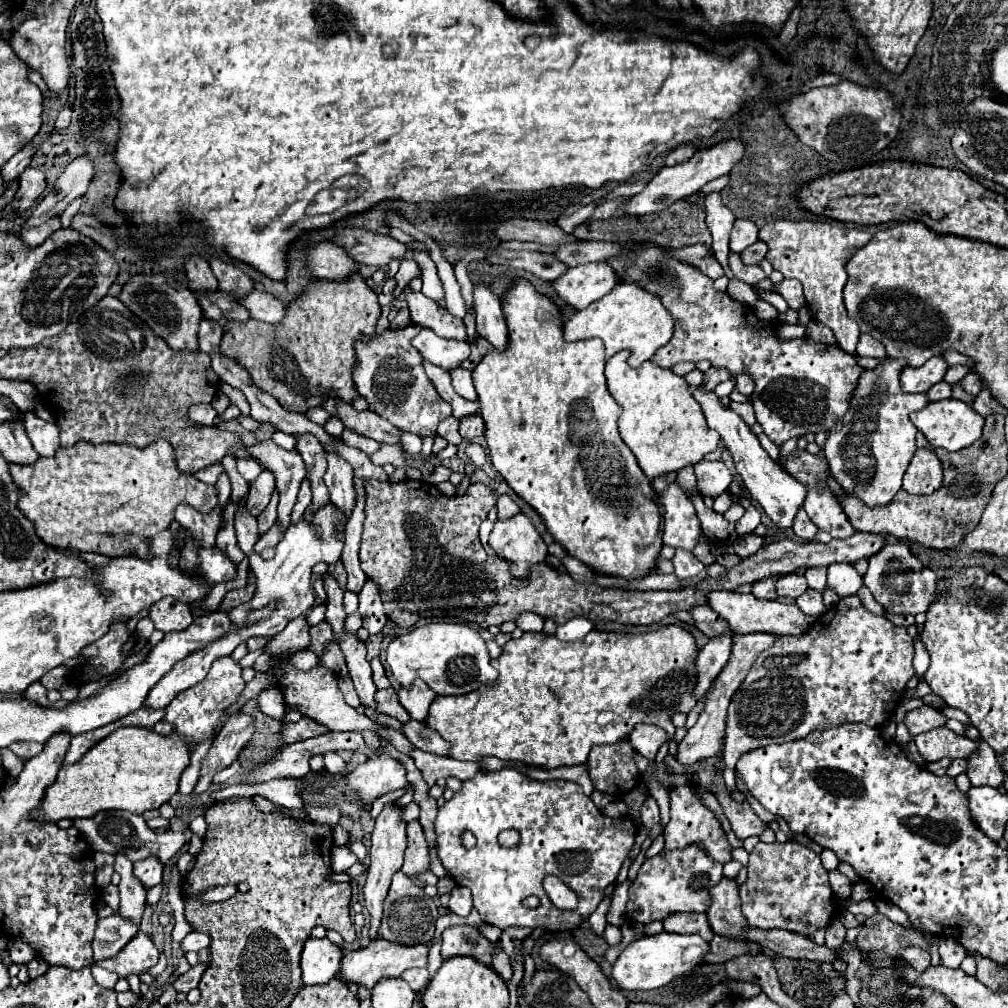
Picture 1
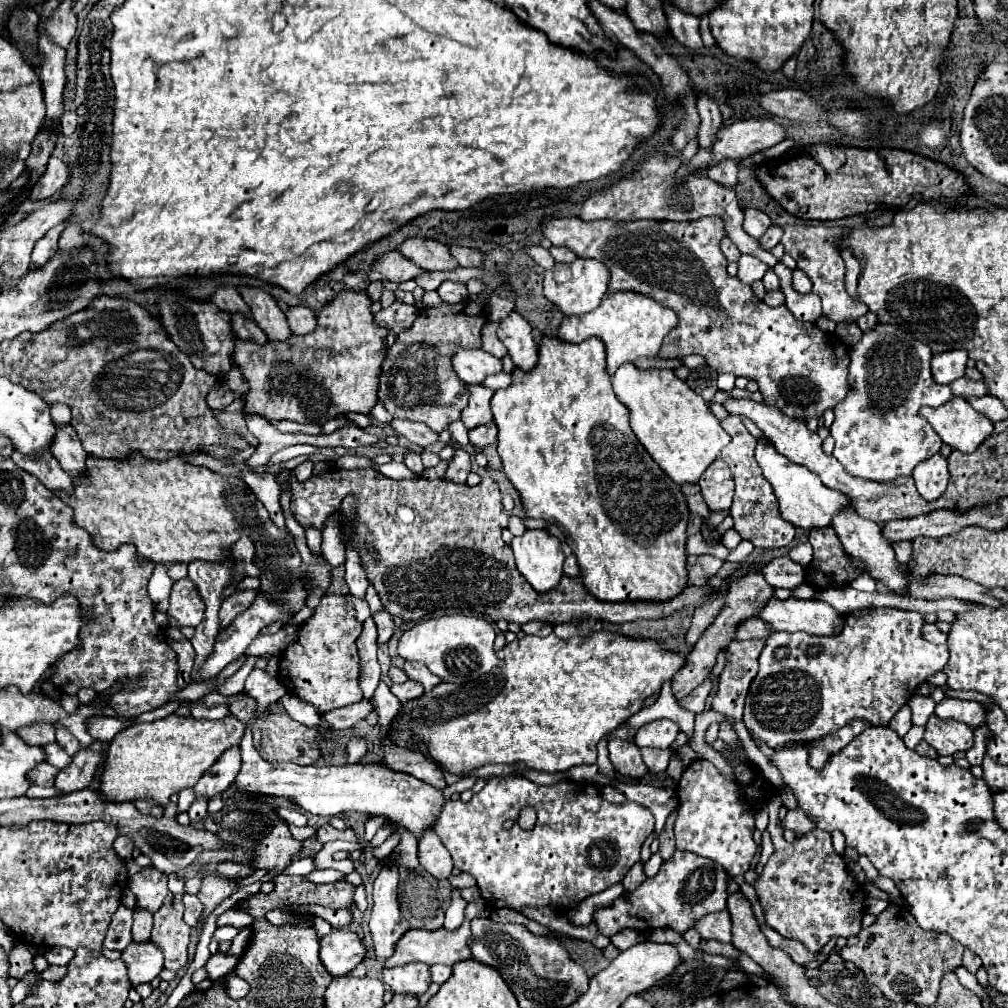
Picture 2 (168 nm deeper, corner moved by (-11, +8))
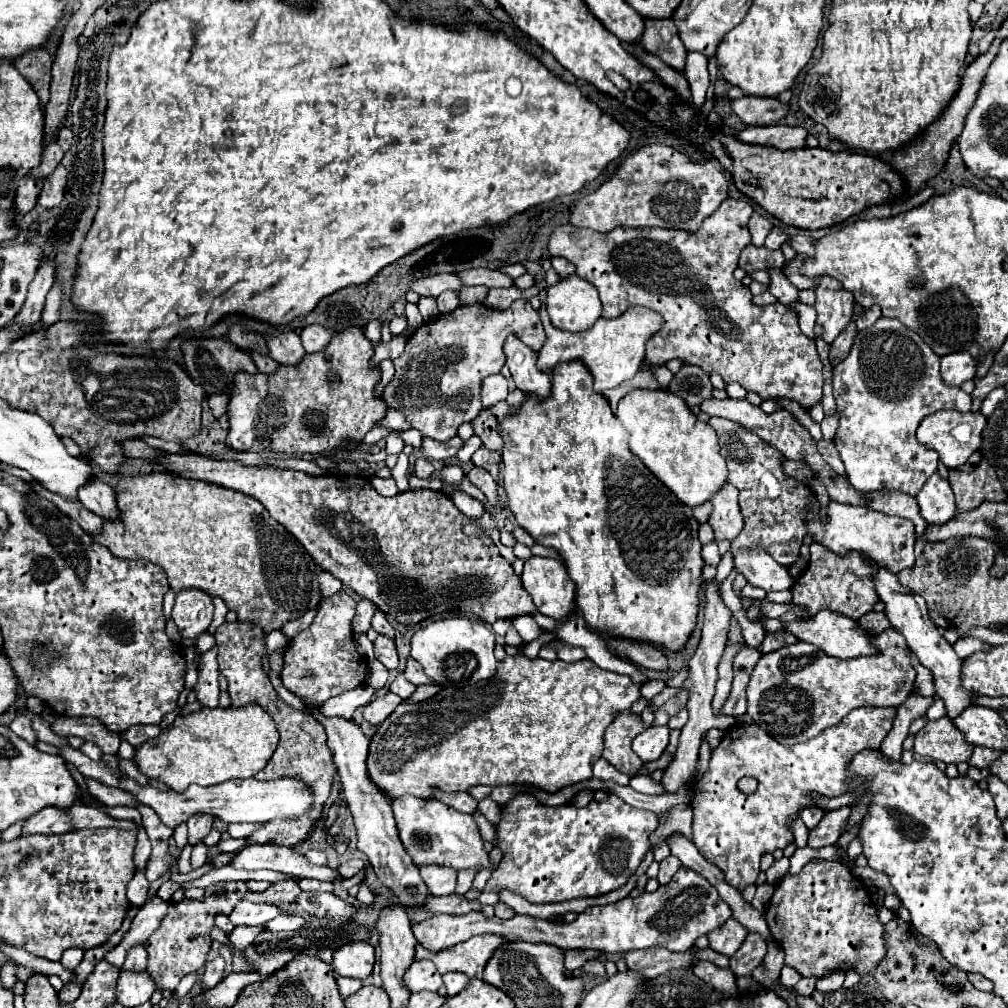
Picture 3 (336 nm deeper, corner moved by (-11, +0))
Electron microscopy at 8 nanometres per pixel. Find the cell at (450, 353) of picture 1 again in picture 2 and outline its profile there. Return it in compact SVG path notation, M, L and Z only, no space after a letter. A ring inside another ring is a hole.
M458 349L454 357L454 369L466 385L480 385L488 375L502 371L502 361L482 349Z

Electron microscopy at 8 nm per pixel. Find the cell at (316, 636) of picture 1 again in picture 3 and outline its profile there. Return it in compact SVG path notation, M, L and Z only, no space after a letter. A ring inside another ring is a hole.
M344 591L322 601L314 623L298 633L284 651L284 669L280 673L282 683L288 691L298 695L308 705L322 705L326 699L336 697L344 691L364 685L368 673L368 661L356 651L352 617L356 601Z

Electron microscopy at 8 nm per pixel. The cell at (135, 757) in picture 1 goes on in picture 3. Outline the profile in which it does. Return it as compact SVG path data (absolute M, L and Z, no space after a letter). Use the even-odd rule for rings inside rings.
M246 705L242 709L216 707L178 715L176 721L162 729L156 739L136 747L132 761L148 779L156 779L168 785L168 789L180 793L192 783L210 787L228 779L246 779L256 775L272 757L276 743L276 725L260 705Z

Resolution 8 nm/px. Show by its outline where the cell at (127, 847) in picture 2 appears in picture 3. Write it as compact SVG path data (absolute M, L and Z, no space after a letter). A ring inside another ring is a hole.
M74 801L70 809L58 809L58 807L46 807L34 817L30 817L22 829L22 835L32 833L68 833L74 829L84 827L120 827L131 830L137 834L134 821L118 821L108 817L102 811L92 811L84 803Z

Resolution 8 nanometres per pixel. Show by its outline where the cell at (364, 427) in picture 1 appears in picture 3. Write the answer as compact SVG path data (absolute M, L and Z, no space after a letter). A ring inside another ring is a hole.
M458 435L452 437L450 441L446 441L446 443L440 443L440 441L434 441L434 439L430 439L430 437L424 437L420 451L422 451L428 459L442 459L442 461L444 461L444 459L454 457L460 447L462 447L462 439L460 439Z

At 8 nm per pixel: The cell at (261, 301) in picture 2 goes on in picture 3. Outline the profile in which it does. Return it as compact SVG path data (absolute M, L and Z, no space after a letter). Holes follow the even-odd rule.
M278 329L274 335L266 335L268 355L282 365L296 365L304 355L300 337L290 329Z

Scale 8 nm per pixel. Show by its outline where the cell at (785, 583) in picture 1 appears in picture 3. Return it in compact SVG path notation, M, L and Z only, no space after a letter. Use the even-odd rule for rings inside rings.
M738 551L734 553L734 567L748 579L748 583L764 591L792 589L794 577L788 567L778 565L764 551Z

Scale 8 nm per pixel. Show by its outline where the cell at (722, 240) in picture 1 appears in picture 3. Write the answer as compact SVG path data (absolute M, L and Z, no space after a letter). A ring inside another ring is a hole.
M688 51L686 55L686 67L684 67L684 75L690 83L690 91L692 91L692 105L696 109L700 109L706 101L706 91L710 87L710 75L708 75L708 59L702 53L694 53Z

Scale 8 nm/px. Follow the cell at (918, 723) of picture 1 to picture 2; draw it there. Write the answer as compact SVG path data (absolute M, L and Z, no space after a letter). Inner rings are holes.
M946 697L942 703L936 705L936 715L940 719L956 719L960 723L970 725L972 729L986 725L986 709L978 701Z

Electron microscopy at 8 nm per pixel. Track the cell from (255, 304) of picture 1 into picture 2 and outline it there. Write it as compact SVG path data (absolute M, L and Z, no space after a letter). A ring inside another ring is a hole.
M290 307L286 317L294 335L308 335L316 329L316 313L308 307Z

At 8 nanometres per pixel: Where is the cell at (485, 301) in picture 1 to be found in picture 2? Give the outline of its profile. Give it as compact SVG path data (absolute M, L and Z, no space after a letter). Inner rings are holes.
M516 311L500 321L498 339L508 347L508 353L518 369L530 371L538 363L538 343L532 335L532 327Z

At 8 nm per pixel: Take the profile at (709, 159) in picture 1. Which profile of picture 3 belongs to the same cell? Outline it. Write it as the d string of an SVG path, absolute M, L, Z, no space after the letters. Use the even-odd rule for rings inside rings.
M768 125L768 127L746 127L738 133L738 141L748 145L770 145L780 151L804 147L806 131L802 127L788 125Z

